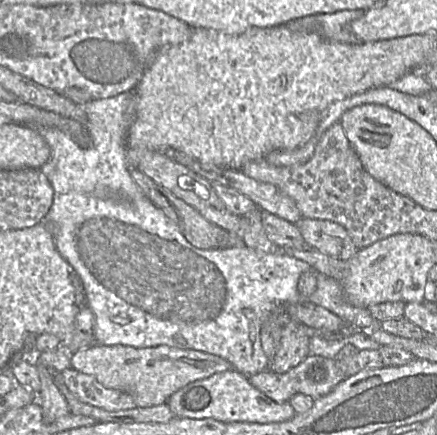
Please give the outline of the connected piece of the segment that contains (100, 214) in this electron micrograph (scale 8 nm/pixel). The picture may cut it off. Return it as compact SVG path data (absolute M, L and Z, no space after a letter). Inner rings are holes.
M132 90L111 98L89 101L82 106L84 106L85 111L87 112L87 121L84 124L84 127L91 137L91 146L87 149L81 148L68 134L59 129L37 126L27 127L36 130L44 138L50 148L50 158L40 170L52 186L53 202L41 223L48 227L53 236L56 249L77 273L83 284L86 305L92 310L95 317L95 344L107 346L125 345L136 348L165 345L180 349L193 349L219 356L227 360L231 364L232 369L247 377L251 377L266 370L272 371L270 369L270 362L261 345L260 333L263 323L277 310L286 309L287 305L295 303L311 302L331 311L343 320L345 324L354 322L355 315L359 312L359 307L352 305L346 300L341 284L333 278L317 273L315 291L309 297L304 297L298 292L297 285L300 277L312 269L312 267L304 261L291 257L283 252L266 253L246 246L205 250L195 247L186 239L178 224L170 219L145 195L131 177L128 169L126 157L127 134L135 116L135 98Z

